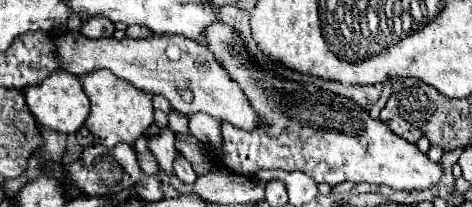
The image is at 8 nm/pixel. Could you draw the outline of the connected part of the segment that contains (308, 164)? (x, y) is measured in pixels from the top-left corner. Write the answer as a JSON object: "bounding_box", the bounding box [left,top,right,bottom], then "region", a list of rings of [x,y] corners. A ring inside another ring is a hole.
{"bounding_box":[204,22,440,190],"region":[[[224,22],[210,24],[204,34],[204,46],[216,56],[216,60],[222,64],[226,74],[240,84],[244,96],[248,98],[250,106],[258,114],[258,126],[252,131],[238,130],[230,126],[228,122],[222,122],[222,148],[216,154],[218,164],[226,168],[232,174],[240,176],[256,176],[260,170],[286,170],[286,172],[304,172],[314,182],[326,182],[330,186],[336,186],[344,180],[350,182],[368,182],[376,186],[390,186],[394,190],[426,190],[438,184],[440,180],[440,166],[430,162],[426,154],[422,154],[414,144],[400,140],[390,132],[390,128],[382,120],[374,120],[362,106],[358,106],[354,100],[326,92],[314,84],[302,84],[288,78],[280,78],[268,70],[262,70],[256,60],[250,56],[250,52],[244,46],[244,34],[238,30],[232,30]]]}

